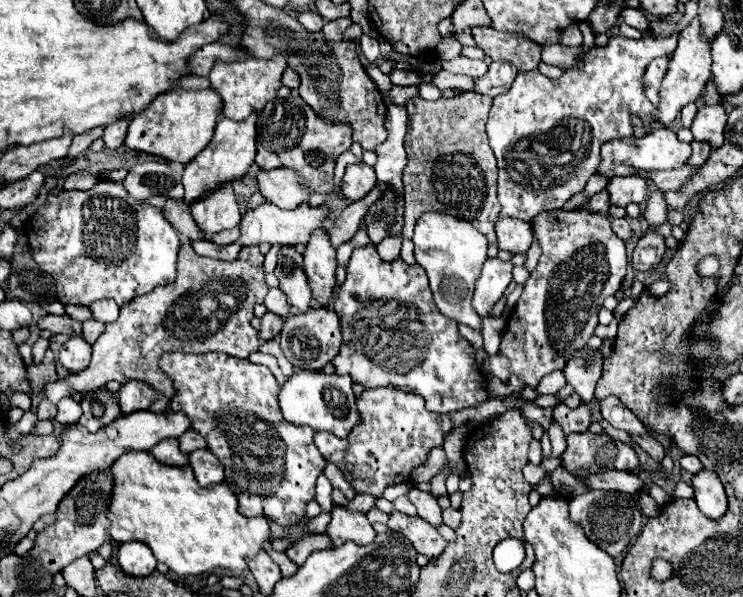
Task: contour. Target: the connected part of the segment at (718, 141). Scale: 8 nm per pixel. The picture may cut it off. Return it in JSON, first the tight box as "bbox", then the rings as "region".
{"bbox":[691,106,727,148],"region":[[[701,106],[691,124],[691,132],[695,140],[709,142],[711,148],[721,148],[725,124],[727,124],[727,114],[723,106]]]}

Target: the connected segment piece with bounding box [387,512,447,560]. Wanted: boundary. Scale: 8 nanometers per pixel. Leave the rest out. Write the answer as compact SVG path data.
M393 512L387 526L403 534L411 542L411 546L429 560L435 560L447 546L447 540L437 532L437 528L433 528L425 520L419 520L419 516L411 518L401 512Z

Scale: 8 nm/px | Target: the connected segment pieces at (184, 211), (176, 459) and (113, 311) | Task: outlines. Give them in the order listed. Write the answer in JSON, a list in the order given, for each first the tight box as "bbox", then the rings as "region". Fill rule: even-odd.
[{"bbox":[163,200,199,240],"region":[[[167,200],[163,206],[163,216],[177,232],[185,234],[189,240],[199,238],[199,228],[195,228],[195,222],[191,220],[191,208],[183,200]]]},{"bbox":[151,438,189,466],"region":[[[177,438],[161,440],[161,442],[151,450],[151,454],[153,454],[157,460],[161,460],[163,464],[169,464],[169,466],[187,466],[187,464],[189,464],[189,456],[179,450],[179,440],[177,440]]]},{"bbox":[89,300,119,324],"region":[[[97,300],[97,302],[89,304],[89,310],[95,320],[105,322],[105,324],[115,322],[119,316],[119,306],[113,300]]]}]

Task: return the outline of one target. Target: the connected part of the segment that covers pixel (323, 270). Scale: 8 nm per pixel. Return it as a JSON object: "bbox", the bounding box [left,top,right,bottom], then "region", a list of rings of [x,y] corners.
{"bbox":[303,230,337,308],"region":[[[325,230],[315,232],[315,236],[311,236],[303,258],[305,258],[303,268],[309,280],[313,300],[317,300],[323,308],[329,308],[333,298],[333,288],[337,284],[335,280],[337,262],[335,262],[335,248],[331,248]]]}

